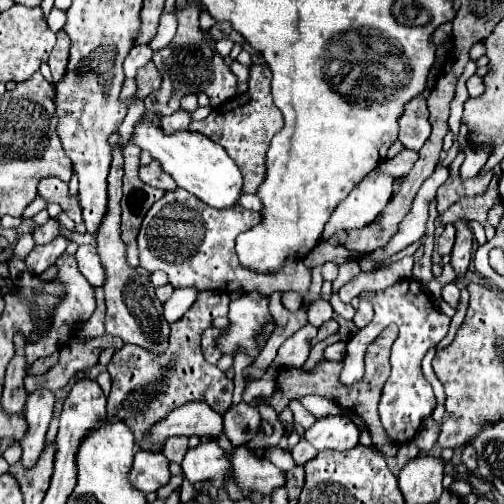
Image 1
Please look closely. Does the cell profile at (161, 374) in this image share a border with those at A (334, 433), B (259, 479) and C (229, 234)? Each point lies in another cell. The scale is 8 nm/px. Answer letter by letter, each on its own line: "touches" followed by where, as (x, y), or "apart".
A: apart
B: apart
C: touches (214, 289)

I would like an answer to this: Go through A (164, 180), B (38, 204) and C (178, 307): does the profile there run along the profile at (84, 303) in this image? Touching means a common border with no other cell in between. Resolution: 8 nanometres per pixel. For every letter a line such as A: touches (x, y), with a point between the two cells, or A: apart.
A: apart
B: apart
C: apart

